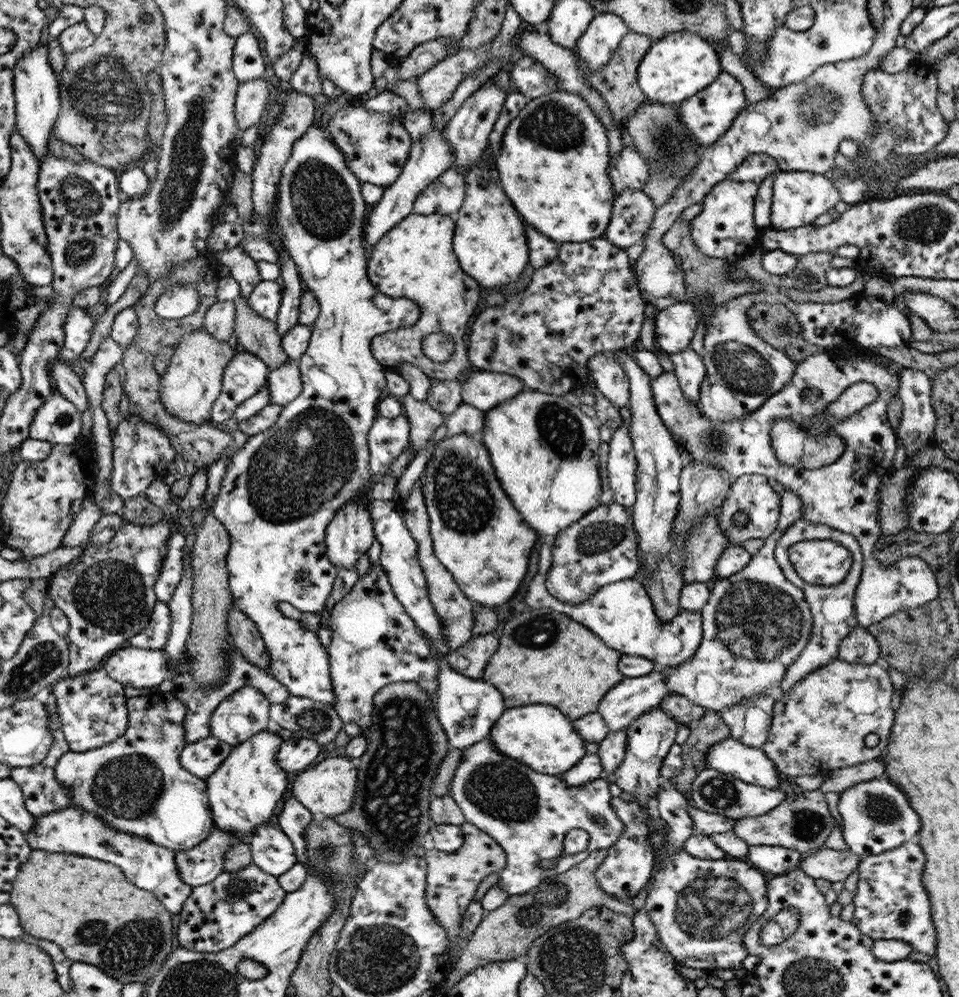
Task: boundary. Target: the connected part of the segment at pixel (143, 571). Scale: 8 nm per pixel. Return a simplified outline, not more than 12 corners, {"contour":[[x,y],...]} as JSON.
{"contour":[[170,517],[50,577],[70,677],[150,622]]}

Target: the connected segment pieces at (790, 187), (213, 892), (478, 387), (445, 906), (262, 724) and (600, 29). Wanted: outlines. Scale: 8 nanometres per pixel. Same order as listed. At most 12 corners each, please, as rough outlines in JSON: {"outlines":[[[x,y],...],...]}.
{"outlines":[[[780,171],[769,228],[810,225],[842,201],[828,176]],[[255,862],[196,887],[181,948],[218,952],[265,923],[287,891]],[[473,369],[462,402],[486,412],[525,390],[516,376]],[[466,822],[464,845],[426,850],[425,899],[449,949],[479,884],[506,853]],[[251,686],[224,699],[210,736],[236,746],[272,727],[271,701]],[[597,15],[574,48],[600,70],[629,33],[621,18]]]}

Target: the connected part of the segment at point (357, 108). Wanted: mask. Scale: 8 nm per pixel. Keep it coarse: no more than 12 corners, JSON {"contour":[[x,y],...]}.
{"contour":[[348,100],[326,125],[344,161],[386,188],[414,141],[399,119]]}

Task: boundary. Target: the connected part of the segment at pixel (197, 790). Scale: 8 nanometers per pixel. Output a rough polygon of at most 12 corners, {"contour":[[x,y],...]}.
{"contour":[[127,698],[126,734],[68,751],[70,807],[175,851],[216,826],[187,705]]}

